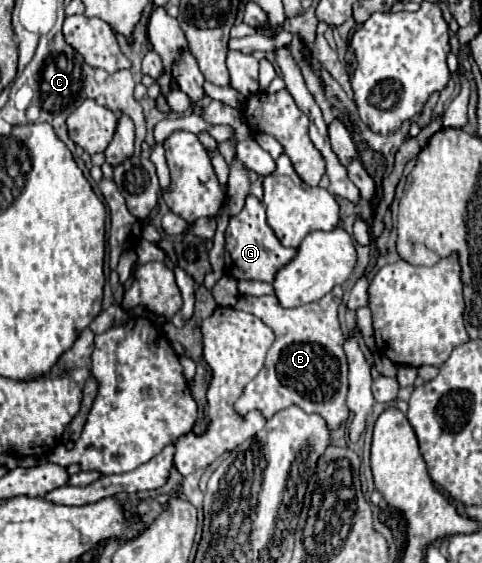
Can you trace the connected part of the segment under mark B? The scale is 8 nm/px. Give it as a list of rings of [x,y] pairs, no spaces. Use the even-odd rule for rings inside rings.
[[[336,285],[320,301],[286,309],[280,305],[278,297],[244,297],[240,295],[234,309],[248,311],[262,319],[276,335],[272,349],[266,355],[264,369],[254,381],[246,385],[246,393],[234,403],[240,417],[250,411],[260,411],[266,419],[274,413],[298,405],[306,413],[320,415],[328,429],[338,429],[348,419],[346,409],[346,355],[344,355],[344,335],[338,323],[338,305],[342,303],[342,289]]]

